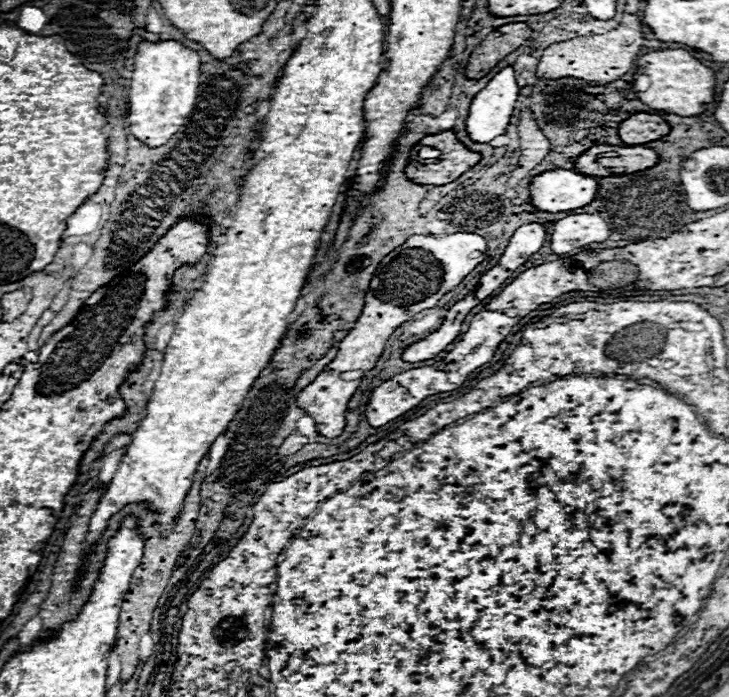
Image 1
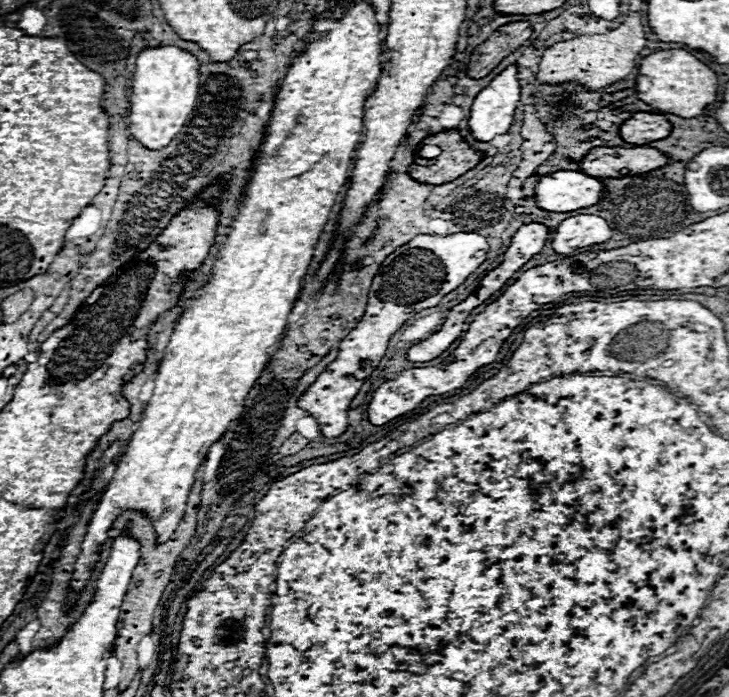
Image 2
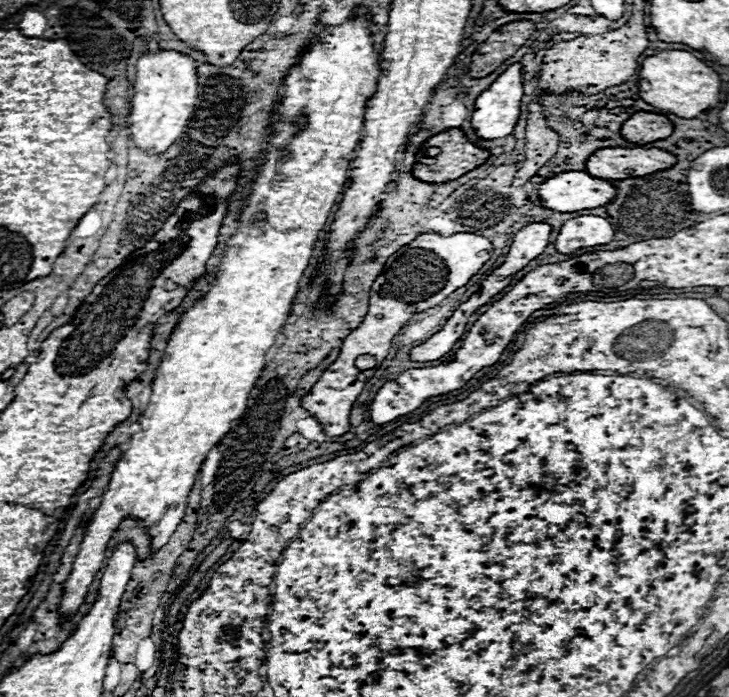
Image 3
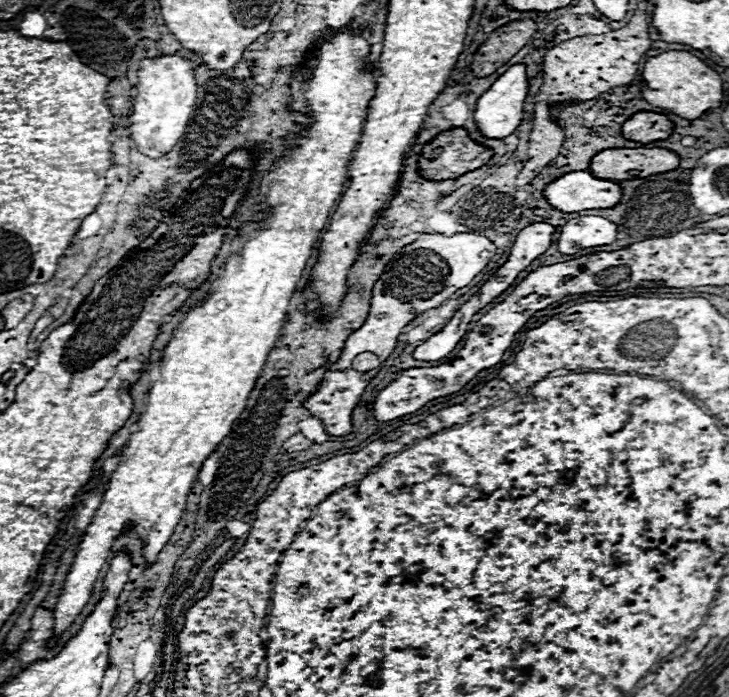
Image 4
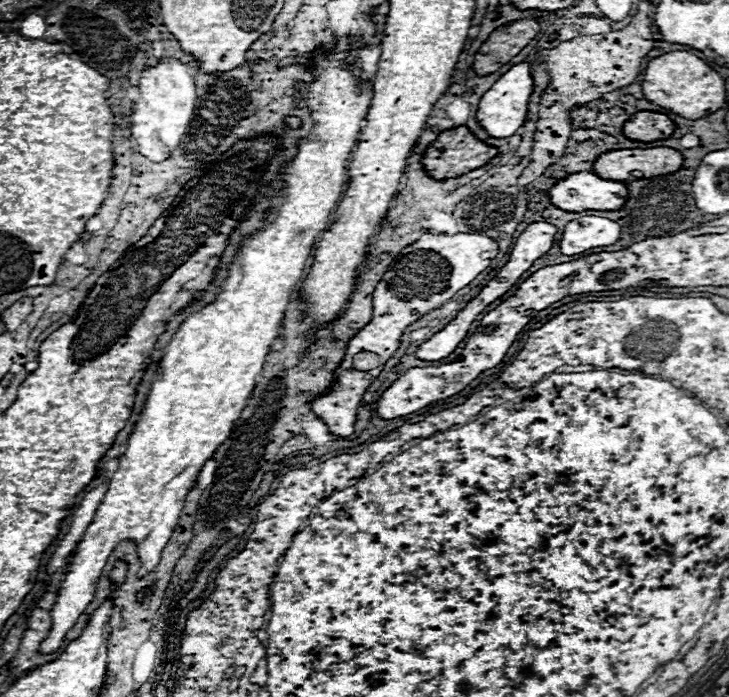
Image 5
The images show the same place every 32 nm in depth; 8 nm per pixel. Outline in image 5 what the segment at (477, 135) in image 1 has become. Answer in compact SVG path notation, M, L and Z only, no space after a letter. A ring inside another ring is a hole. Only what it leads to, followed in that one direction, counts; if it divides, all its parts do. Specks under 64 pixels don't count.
M522 62L512 66L506 74L502 74L494 86L480 98L478 102L478 112L476 112L476 120L480 122L480 126L494 138L508 138L512 136L526 120L526 112L528 112L528 98L532 94L532 76L530 76L530 64Z

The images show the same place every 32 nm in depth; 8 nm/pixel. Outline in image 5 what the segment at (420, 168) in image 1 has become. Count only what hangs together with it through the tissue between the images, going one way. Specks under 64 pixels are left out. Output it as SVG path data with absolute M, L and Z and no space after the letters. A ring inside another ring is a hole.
M458 126L438 134L420 162L430 178L446 180L488 164L496 154L496 148L476 140L466 126Z

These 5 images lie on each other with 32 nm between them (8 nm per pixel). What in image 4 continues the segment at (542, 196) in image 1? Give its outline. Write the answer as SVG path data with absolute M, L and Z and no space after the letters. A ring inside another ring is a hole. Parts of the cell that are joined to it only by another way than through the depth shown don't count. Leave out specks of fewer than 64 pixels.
M580 170L558 176L542 190L542 194L556 210L580 212L618 204L622 190L616 182L596 178L590 172Z

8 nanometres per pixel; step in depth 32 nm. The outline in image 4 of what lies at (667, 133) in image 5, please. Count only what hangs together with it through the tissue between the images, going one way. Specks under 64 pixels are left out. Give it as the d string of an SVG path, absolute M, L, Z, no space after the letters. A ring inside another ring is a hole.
M642 112L630 116L622 126L622 136L632 142L648 144L654 140L666 140L674 130L674 124L656 112Z

